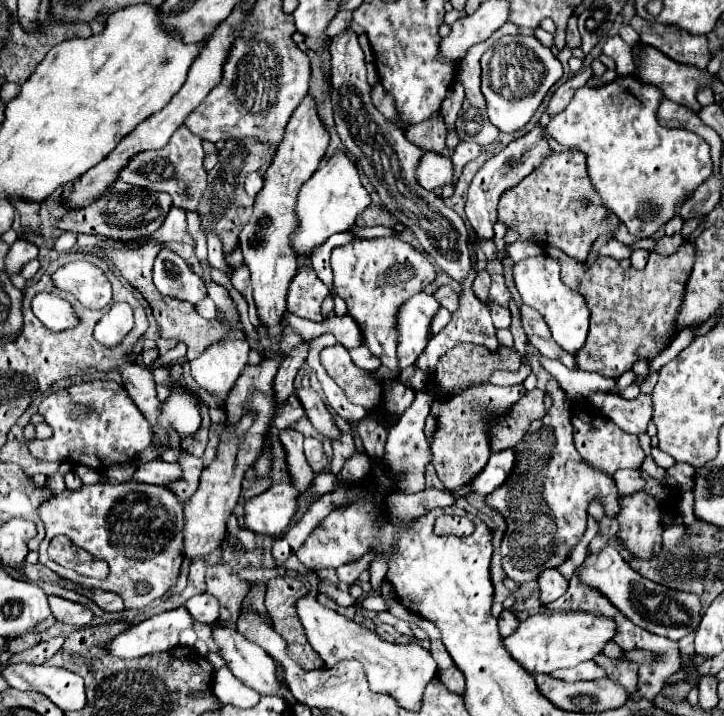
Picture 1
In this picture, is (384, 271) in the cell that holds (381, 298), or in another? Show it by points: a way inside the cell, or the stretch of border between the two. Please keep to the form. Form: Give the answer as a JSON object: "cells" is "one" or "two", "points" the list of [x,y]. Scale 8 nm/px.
{"cells":"one","points":[[385,300]]}

